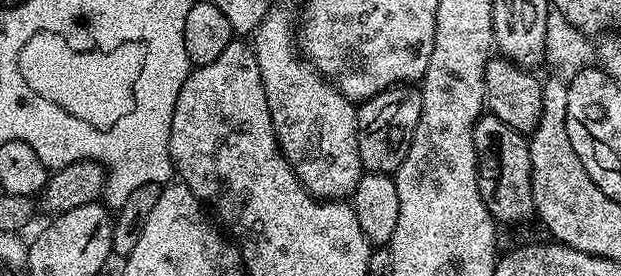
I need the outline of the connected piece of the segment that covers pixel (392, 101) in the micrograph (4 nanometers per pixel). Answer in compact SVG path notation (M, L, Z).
M410 84L389 86L384 92L372 96L357 107L358 151L363 171L372 174L393 175L404 164L416 124L420 124L422 107L421 89Z

